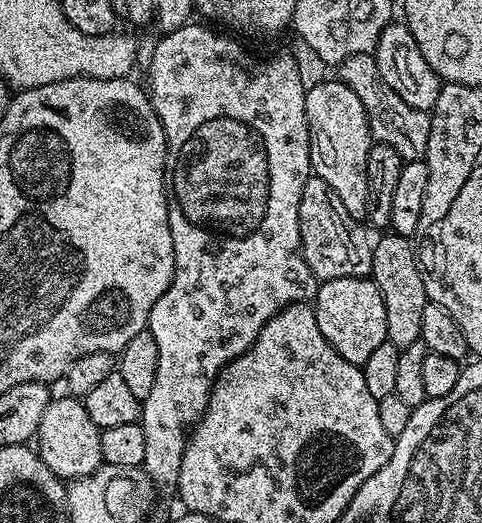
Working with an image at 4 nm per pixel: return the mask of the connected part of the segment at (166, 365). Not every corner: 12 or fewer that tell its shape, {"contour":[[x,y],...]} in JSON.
{"contour":[[209,24],[150,57],[172,283],[146,470],[222,370],[313,302],[306,91]]}

